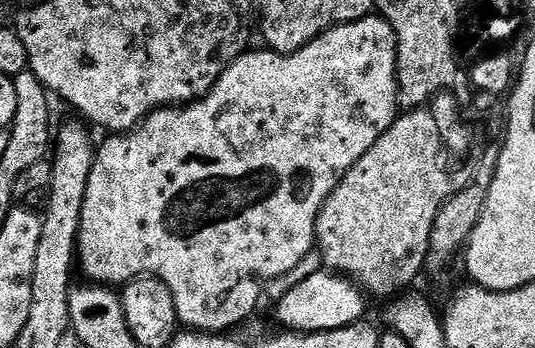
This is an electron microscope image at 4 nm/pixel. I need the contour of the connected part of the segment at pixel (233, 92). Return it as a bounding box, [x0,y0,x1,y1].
[77,16,398,332]

